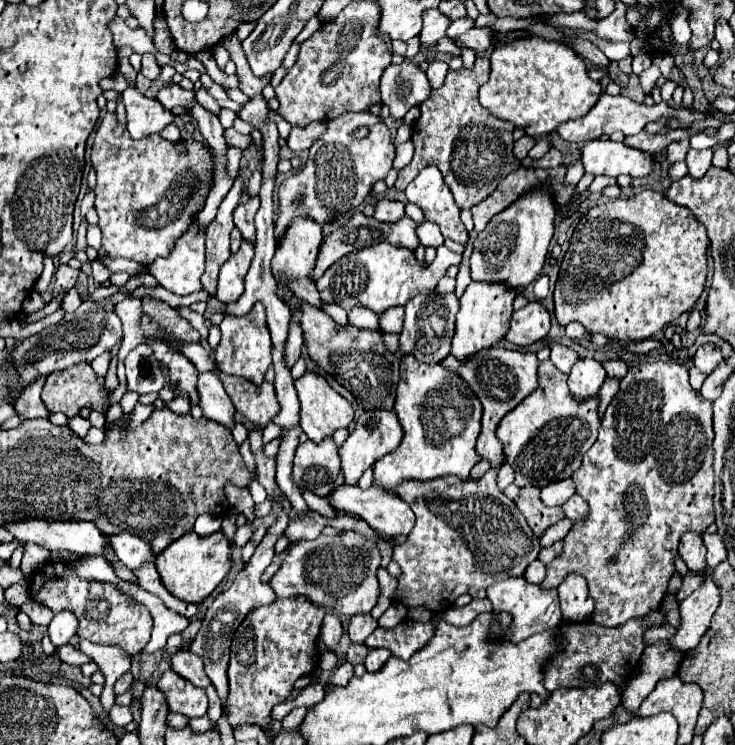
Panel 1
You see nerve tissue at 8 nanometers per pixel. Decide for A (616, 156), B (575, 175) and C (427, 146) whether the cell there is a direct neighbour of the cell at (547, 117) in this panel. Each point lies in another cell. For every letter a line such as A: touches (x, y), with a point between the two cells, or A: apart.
A: apart
B: apart
C: touches (486, 107)

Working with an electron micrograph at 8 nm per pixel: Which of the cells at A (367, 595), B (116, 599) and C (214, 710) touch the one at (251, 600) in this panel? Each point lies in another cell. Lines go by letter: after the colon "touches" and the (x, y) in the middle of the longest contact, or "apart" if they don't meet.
A: touches (272, 589)
B: apart
C: touches (216, 692)

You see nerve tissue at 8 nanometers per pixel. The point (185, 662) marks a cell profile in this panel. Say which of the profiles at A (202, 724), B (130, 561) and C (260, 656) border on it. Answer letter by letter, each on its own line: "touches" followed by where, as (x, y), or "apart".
A: apart
B: apart
C: apart

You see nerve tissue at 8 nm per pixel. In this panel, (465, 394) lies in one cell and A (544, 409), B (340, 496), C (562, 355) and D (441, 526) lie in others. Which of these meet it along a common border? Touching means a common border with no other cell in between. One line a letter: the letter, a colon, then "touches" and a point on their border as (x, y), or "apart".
A: apart
B: touches (382, 488)
C: apart
D: touches (431, 479)

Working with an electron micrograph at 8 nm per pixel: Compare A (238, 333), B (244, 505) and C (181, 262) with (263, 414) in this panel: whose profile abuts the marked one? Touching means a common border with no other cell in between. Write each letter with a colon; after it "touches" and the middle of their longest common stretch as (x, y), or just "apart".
A: touches (242, 377)
B: apart
C: apart

